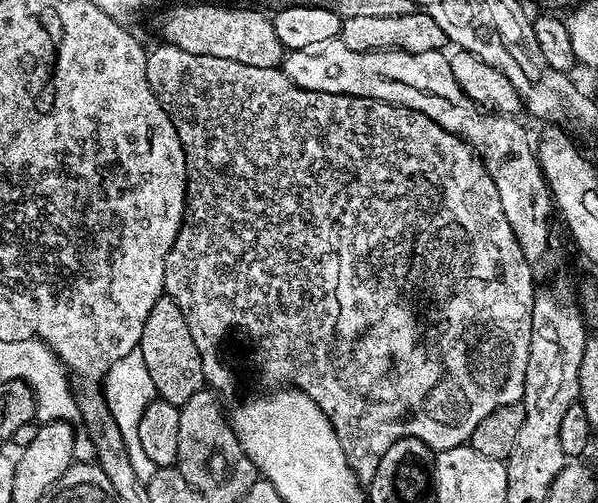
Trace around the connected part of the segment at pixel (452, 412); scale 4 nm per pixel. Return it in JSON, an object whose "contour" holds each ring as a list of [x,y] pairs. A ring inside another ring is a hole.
{"contour":[[[159,43],[159,46],[157,46],[157,47],[156,47],[156,49],[155,49],[155,50],[154,50],[154,49],[153,49],[153,48],[152,48],[152,49],[151,49],[151,50],[150,50],[150,52],[148,52],[148,55],[147,55],[147,78],[148,78],[148,79],[149,79],[149,87],[150,87],[150,88],[151,88],[151,90],[152,90],[152,91],[153,91],[153,95],[157,95],[157,99],[158,99],[158,100],[159,100],[159,102],[160,102],[160,103],[161,103],[161,107],[162,107],[162,108],[163,108],[163,110],[165,110],[165,112],[166,112],[166,113],[167,113],[167,114],[168,114],[168,115],[169,115],[169,119],[170,119],[170,120],[171,120],[171,122],[172,122],[172,123],[173,123],[173,127],[177,127],[177,135],[178,135],[178,136],[179,136],[179,138],[180,138],[180,139],[181,139],[181,143],[182,143],[182,144],[183,144],[183,150],[184,150],[184,151],[185,151],[185,159],[186,159],[186,160],[187,160],[187,212],[186,212],[186,214],[185,214],[185,220],[184,220],[184,223],[183,223],[183,226],[182,226],[182,227],[181,227],[181,228],[180,228],[180,229],[179,229],[179,234],[178,234],[178,235],[177,235],[177,239],[176,239],[176,240],[175,240],[175,242],[174,242],[174,243],[173,243],[173,247],[172,247],[172,248],[171,248],[171,250],[170,250],[170,251],[169,251],[169,255],[168,255],[168,256],[167,256],[167,262],[165,262],[165,279],[164,279],[164,280],[163,280],[163,292],[164,292],[164,294],[166,294],[166,296],[168,296],[168,297],[171,297],[171,298],[172,298],[172,299],[174,299],[174,301],[175,301],[175,302],[176,302],[176,303],[177,303],[177,307],[181,307],[181,308],[182,308],[182,309],[183,309],[183,314],[184,314],[184,315],[185,315],[185,319],[186,319],[186,320],[187,320],[187,322],[188,322],[188,323],[189,323],[189,331],[193,331],[193,339],[194,339],[194,340],[195,340],[195,342],[196,342],[196,343],[197,343],[197,347],[198,347],[198,348],[199,348],[199,349],[200,349],[200,350],[201,350],[201,351],[203,351],[203,350],[205,350],[205,351],[203,351],[203,352],[201,352],[201,363],[202,363],[202,364],[203,364],[203,380],[204,380],[204,382],[206,382],[206,384],[207,384],[207,385],[208,385],[208,386],[210,386],[210,388],[211,388],[211,389],[212,389],[212,390],[214,390],[214,392],[215,392],[215,393],[216,393],[216,394],[219,394],[219,395],[222,395],[222,393],[231,393],[231,392],[233,392],[233,391],[234,391],[234,389],[235,389],[235,373],[234,373],[234,371],[233,371],[233,370],[231,370],[231,369],[235,369],[235,368],[237,368],[237,367],[238,367],[238,365],[239,365],[239,353],[240,353],[240,355],[241,355],[241,357],[242,357],[242,359],[243,359],[243,361],[244,361],[244,363],[245,363],[245,364],[246,364],[246,365],[247,365],[247,367],[248,367],[248,368],[249,368],[249,369],[250,369],[250,371],[251,371],[251,373],[252,373],[252,374],[255,374],[255,375],[257,375],[257,377],[258,377],[258,380],[259,380],[259,381],[260,381],[260,382],[263,382],[263,383],[265,383],[265,369],[263,369],[263,367],[261,367],[261,363],[259,363],[259,361],[257,361],[257,357],[255,357],[255,355],[253,355],[253,351],[251,351],[251,341],[255,341],[255,345],[259,345],[259,357],[263,357],[263,365],[267,365],[267,373],[271,373],[271,383],[279,383],[279,373],[275,373],[275,369],[271,369],[271,361],[267,361],[267,349],[263,349],[263,341],[259,341],[259,337],[255,337],[255,333],[251,333],[251,329],[247,329],[247,325],[243,325],[243,321],[231,321],[231,326],[226,326],[226,327],[219,327],[219,321],[211,321],[211,305],[205,305],[205,273],[209,273],[209,269],[211,269],[211,279],[213,279],[213,277],[215,277],[215,273],[217,273],[217,269],[219,269],[219,267],[217,267],[217,259],[219,259],[219,257],[223,257],[223,261],[227,261],[227,253],[239,253],[239,251],[235,251],[235,249],[237,249],[237,245],[239,245],[239,243],[243,243],[243,241],[247,241],[247,243],[249,243],[249,241],[265,241],[265,239],[289,239],[289,241],[291,241],[291,239],[293,239],[293,241],[291,241],[291,245],[289,245],[289,247],[293,247],[293,277],[301,277],[301,281],[305,281],[305,285],[311,285],[311,287],[313,287],[313,285],[315,285],[315,287],[317,287],[317,289],[315,289],[315,291],[319,291],[319,295],[321,295],[321,293],[325,293],[325,291],[341,291],[341,289],[343,289],[343,291],[353,291],[353,295],[355,295],[355,293],[357,293],[357,297],[367,297],[367,299],[365,299],[365,301],[367,301],[367,303],[369,303],[369,301],[377,301],[377,303],[379,303],[379,301],[381,301],[381,297],[387,297],[387,299],[391,299],[391,311],[389,311],[389,313],[385,313],[385,315],[387,315],[387,317],[385,317],[385,321],[383,321],[383,319],[379,319],[379,321],[377,321],[377,323],[375,323],[375,325],[371,325],[371,334],[370,334],[370,333],[363,333],[363,337],[369,337],[369,357],[371,357],[371,367],[373,367],[373,371],[371,371],[371,377],[373,377],[373,379],[375,379],[375,381],[367,381],[367,379],[365,379],[365,381],[298,381],[298,382],[297,382],[297,383],[296,383],[296,384],[295,384],[295,385],[294,385],[294,388],[297,388],[297,389],[300,389],[300,391],[302,391],[302,392],[303,392],[303,393],[304,393],[304,392],[305,392],[305,391],[306,391],[306,390],[307,390],[307,389],[315,389],[315,393],[319,393],[319,399],[318,399],[318,401],[316,401],[316,403],[318,403],[318,404],[319,404],[319,406],[320,406],[320,407],[321,407],[321,411],[325,411],[325,415],[326,415],[326,416],[327,416],[327,418],[329,418],[329,419],[330,419],[330,420],[331,420],[331,422],[332,422],[332,423],[333,423],[333,427],[334,427],[334,428],[335,428],[335,429],[336,429],[336,431],[338,431],[338,432],[339,432],[339,438],[341,438],[341,439],[342,439],[342,441],[343,441],[343,450],[344,450],[344,451],[345,451],[345,455],[346,455],[346,456],[347,456],[347,462],[349,462],[349,464],[350,464],[350,465],[351,465],[351,469],[352,469],[352,471],[354,471],[354,472],[355,472],[355,475],[356,475],[356,477],[358,477],[358,478],[359,478],[359,480],[360,480],[360,482],[363,482],[363,483],[369,483],[369,482],[371,482],[371,480],[372,480],[372,479],[373,479],[373,475],[374,475],[374,474],[375,474],[375,472],[376,472],[376,471],[377,471],[377,463],[381,463],[381,455],[385,455],[385,451],[389,451],[389,447],[390,447],[390,446],[391,446],[391,445],[392,445],[392,443],[394,443],[394,441],[396,441],[396,440],[397,440],[397,439],[401,439],[401,438],[402,438],[402,437],[416,437],[416,438],[417,438],[417,439],[421,439],[421,440],[422,440],[422,441],[423,441],[423,442],[425,442],[425,443],[426,443],[426,444],[427,444],[427,445],[428,445],[428,446],[429,446],[429,448],[430,448],[430,449],[432,449],[432,451],[438,451],[438,450],[441,450],[441,449],[452,449],[452,448],[453,448],[453,447],[457,447],[457,446],[458,446],[458,445],[464,445],[464,444],[466,444],[466,443],[467,443],[467,442],[468,442],[468,441],[469,441],[469,440],[470,440],[470,439],[471,439],[471,437],[472,437],[472,433],[473,433],[473,430],[474,430],[474,428],[476,428],[476,427],[477,427],[477,426],[478,426],[478,424],[479,424],[479,423],[481,423],[481,420],[482,420],[482,419],[485,419],[485,418],[486,418],[486,416],[488,416],[488,415],[489,415],[489,414],[490,414],[490,412],[492,412],[492,411],[495,411],[495,410],[496,410],[496,409],[497,409],[497,408],[498,408],[498,407],[501,407],[501,406],[509,406],[509,405],[513,405],[513,404],[518,404],[518,403],[519,403],[519,402],[520,402],[520,401],[521,401],[521,400],[522,400],[522,398],[523,398],[523,393],[524,393],[524,385],[525,385],[525,367],[529,367],[529,343],[530,343],[530,342],[531,342],[531,316],[532,316],[532,315],[533,315],[533,303],[534,303],[534,302],[535,302],[535,295],[536,295],[536,292],[537,292],[537,284],[536,284],[536,285],[535,285],[535,277],[534,277],[534,275],[536,275],[536,274],[535,274],[535,273],[534,273],[534,272],[533,272],[533,269],[532,269],[532,268],[531,268],[531,266],[530,266],[530,265],[529,265],[529,263],[528,263],[528,262],[527,262],[527,261],[526,261],[526,259],[525,259],[525,255],[523,255],[523,254],[522,254],[522,251],[521,251],[521,246],[520,246],[520,244],[519,244],[519,242],[518,242],[518,241],[517,241],[517,237],[516,237],[516,236],[515,236],[515,235],[514,235],[514,233],[513,233],[513,228],[511,228],[511,226],[510,226],[510,225],[509,225],[509,221],[508,221],[508,219],[506,219],[506,217],[505,217],[505,212],[504,212],[504,208],[503,208],[503,207],[501,207],[501,196],[499,196],[499,194],[498,194],[498,191],[497,191],[497,187],[495,187],[495,186],[494,186],[494,181],[493,181],[493,179],[491,179],[491,178],[490,178],[490,175],[489,175],[489,171],[487,171],[487,170],[486,170],[486,167],[485,167],[485,166],[484,166],[484,165],[483,165],[483,161],[482,161],[482,159],[480,159],[480,157],[479,157],[479,156],[478,156],[478,154],[476,154],[476,153],[475,153],[475,151],[474,151],[474,150],[473,150],[473,148],[472,148],[472,147],[470,147],[470,145],[468,145],[468,144],[467,144],[467,143],[466,143],[466,142],[465,142],[465,141],[464,141],[464,140],[463,140],[463,139],[462,139],[462,138],[460,138],[460,137],[459,137],[459,136],[458,136],[458,135],[457,135],[457,134],[451,134],[451,133],[450,133],[450,132],[449,132],[449,131],[447,131],[447,130],[445,130],[445,128],[443,128],[443,127],[441,127],[441,126],[438,126],[438,125],[437,125],[437,123],[435,123],[435,122],[434,122],[434,121],[433,121],[433,119],[431,119],[431,118],[429,118],[429,117],[427,117],[427,116],[426,116],[426,115],[424,115],[424,114],[421,114],[421,113],[419,113],[419,112],[418,112],[418,111],[417,111],[417,110],[411,110],[411,109],[406,109],[406,108],[405,108],[405,107],[403,107],[403,106],[401,106],[401,105],[390,105],[390,103],[388,103],[388,102],[381,102],[381,101],[375,101],[375,100],[373,100],[373,98],[371,98],[371,97],[350,97],[350,96],[349,96],[349,95],[347,95],[347,94],[327,94],[327,93],[322,93],[322,92],[321,92],[321,91],[309,91],[309,90],[308,90],[308,89],[303,89],[303,90],[301,90],[301,91],[300,91],[300,93],[295,93],[295,84],[294,84],[294,83],[292,83],[292,82],[291,82],[291,79],[290,79],[290,76],[288,76],[288,74],[287,74],[287,73],[286,73],[286,72],[284,72],[284,70],[283,70],[283,69],[282,69],[282,68],[279,68],[279,67],[278,67],[278,68],[267,68],[267,67],[265,67],[265,66],[253,66],[253,65],[246,65],[246,64],[245,64],[245,63],[241,63],[241,62],[234,62],[234,61],[232,61],[232,60],[231,60],[231,59],[217,59],[217,58],[213,58],[213,57],[212,57],[212,56],[208,56],[208,55],[191,55],[191,54],[187,54],[187,53],[186,53],[186,52],[185,52],[185,51],[183,51],[183,50],[181,50],[181,48],[180,48],[180,47],[177,47],[177,46],[173,46],[173,45],[169,45],[169,44],[166,44],[166,43]],[[227,239],[235,239],[235,241],[239,241],[239,243],[235,243],[235,247],[229,247],[229,249],[227,249]],[[211,337],[215,337],[215,338],[217,338],[217,339],[216,339],[216,341],[215,341],[215,345],[216,345],[216,346],[213,346],[213,345],[211,345],[211,346],[209,346],[209,347],[208,347],[208,349],[207,349],[207,344],[209,344],[209,343],[210,343],[210,341],[211,341]]]}

